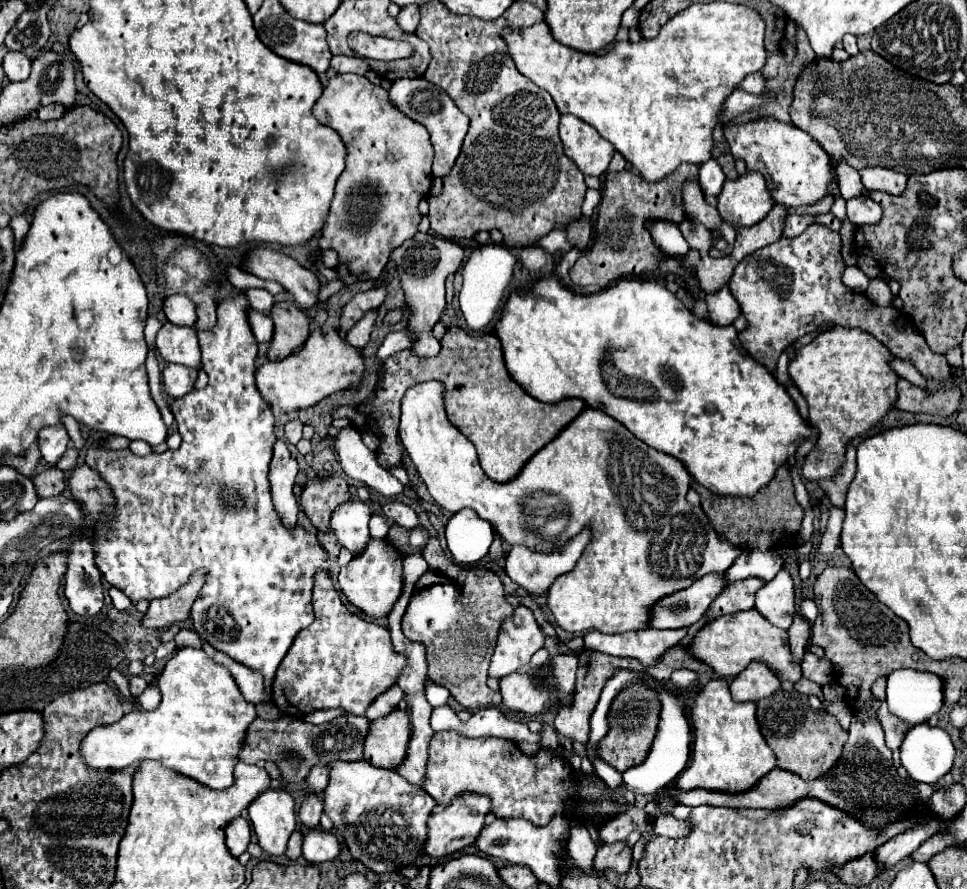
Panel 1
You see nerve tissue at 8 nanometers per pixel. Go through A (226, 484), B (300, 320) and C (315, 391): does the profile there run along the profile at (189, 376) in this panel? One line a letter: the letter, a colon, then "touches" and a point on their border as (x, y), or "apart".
A: touches (182, 396)
B: apart
C: apart

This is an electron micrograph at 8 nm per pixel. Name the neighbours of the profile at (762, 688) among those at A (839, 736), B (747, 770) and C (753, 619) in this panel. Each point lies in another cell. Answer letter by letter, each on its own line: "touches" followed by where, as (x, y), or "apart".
A: touches (769, 695)
B: touches (734, 699)
C: touches (763, 663)

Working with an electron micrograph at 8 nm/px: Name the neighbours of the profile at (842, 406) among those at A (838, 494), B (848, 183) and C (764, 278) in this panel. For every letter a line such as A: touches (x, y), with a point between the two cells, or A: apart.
A: touches (840, 469)
B: apart
C: touches (870, 334)

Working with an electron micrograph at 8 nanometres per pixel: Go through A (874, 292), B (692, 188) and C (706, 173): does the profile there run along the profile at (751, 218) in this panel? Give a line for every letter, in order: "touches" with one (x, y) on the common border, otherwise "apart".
A: apart
B: touches (719, 214)
C: touches (722, 188)

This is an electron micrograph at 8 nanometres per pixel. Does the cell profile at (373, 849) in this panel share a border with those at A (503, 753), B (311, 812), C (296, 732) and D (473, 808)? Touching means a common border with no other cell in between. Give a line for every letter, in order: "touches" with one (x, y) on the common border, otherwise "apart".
A: touches (430, 795)
B: touches (322, 803)
C: touches (345, 760)
D: touches (427, 828)

